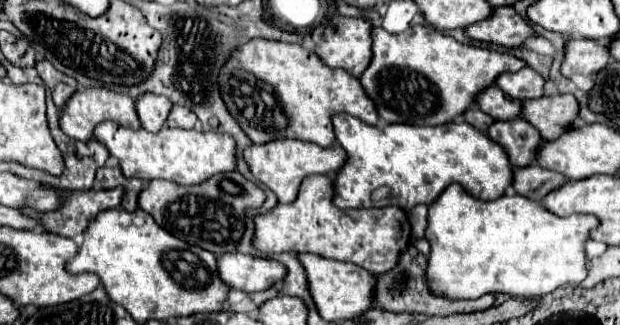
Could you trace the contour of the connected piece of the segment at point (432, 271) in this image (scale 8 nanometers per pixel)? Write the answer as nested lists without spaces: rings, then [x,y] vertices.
[[[451,184],[431,206],[429,206],[429,216],[427,216],[427,232],[425,238],[431,244],[431,254],[429,254],[429,268],[427,268],[427,278],[431,278],[431,290],[435,290],[435,294],[447,294],[447,298],[479,298],[483,294],[497,294],[497,292],[505,292],[511,296],[519,296],[519,298],[539,298],[545,296],[557,288],[565,288],[565,286],[579,286],[585,276],[587,276],[587,260],[585,260],[585,242],[589,240],[589,234],[593,228],[599,226],[599,218],[593,216],[585,216],[585,214],[575,214],[569,218],[559,218],[553,212],[547,212],[547,208],[541,202],[523,198],[519,194],[515,196],[501,196],[497,200],[485,202],[479,200],[475,196],[471,196],[469,192],[463,190],[461,184]]]

